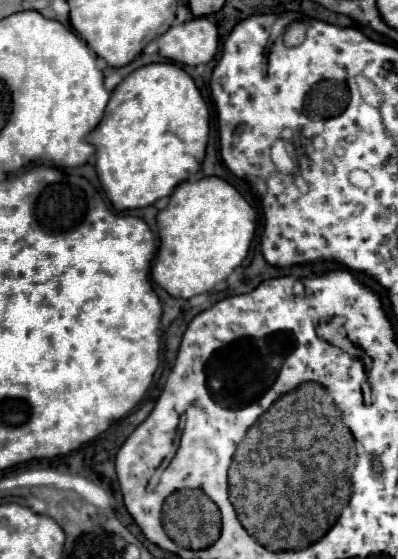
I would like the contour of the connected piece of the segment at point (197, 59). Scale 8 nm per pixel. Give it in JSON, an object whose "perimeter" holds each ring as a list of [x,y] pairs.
{"perimeter":[[[193,18],[183,24],[171,26],[157,38],[159,54],[177,64],[197,66],[215,58],[219,38],[217,28],[207,18]]]}

